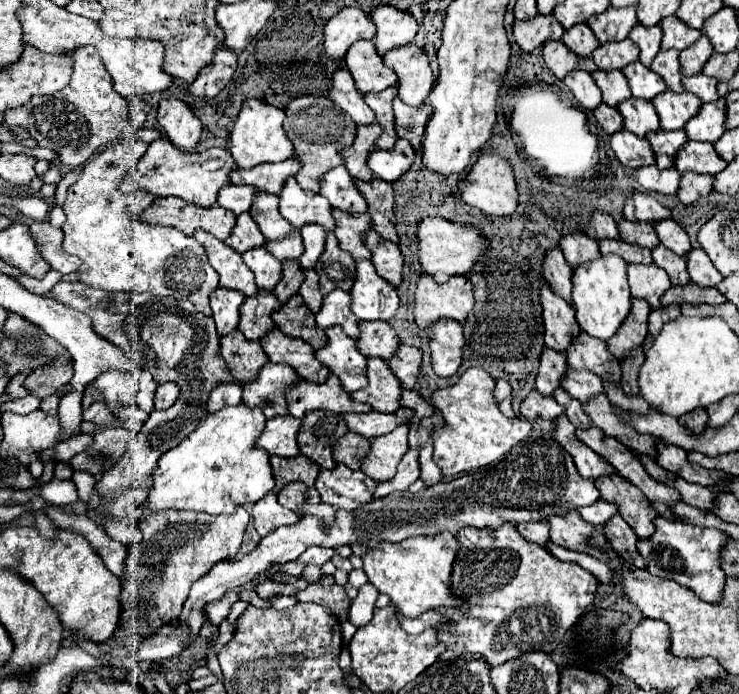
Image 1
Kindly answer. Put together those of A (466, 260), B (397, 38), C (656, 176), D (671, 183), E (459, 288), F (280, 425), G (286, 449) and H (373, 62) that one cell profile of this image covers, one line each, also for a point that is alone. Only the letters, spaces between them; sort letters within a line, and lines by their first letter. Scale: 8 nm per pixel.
A
B
C D
E
F G
H

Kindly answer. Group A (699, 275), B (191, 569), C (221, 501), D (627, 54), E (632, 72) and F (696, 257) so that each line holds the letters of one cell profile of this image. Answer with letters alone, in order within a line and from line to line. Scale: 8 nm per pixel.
A F
B
C
D
E

